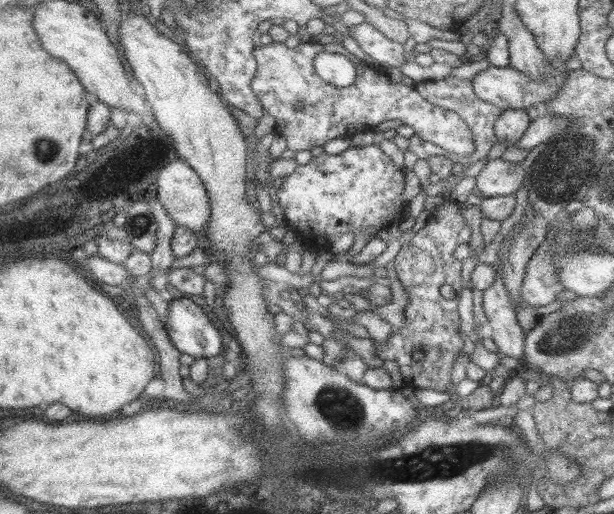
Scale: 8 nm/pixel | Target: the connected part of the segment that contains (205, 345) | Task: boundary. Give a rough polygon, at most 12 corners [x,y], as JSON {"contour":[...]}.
{"contour":[[169,297],[164,325],[182,355],[208,359],[227,337],[189,297]]}

